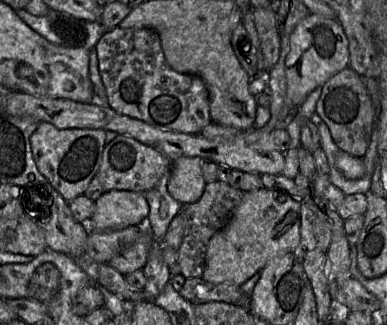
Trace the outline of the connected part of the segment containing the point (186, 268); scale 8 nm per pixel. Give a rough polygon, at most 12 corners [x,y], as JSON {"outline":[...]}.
{"outline":[[216,180],[183,205],[176,264],[185,278],[204,272],[210,239],[244,192]]}

